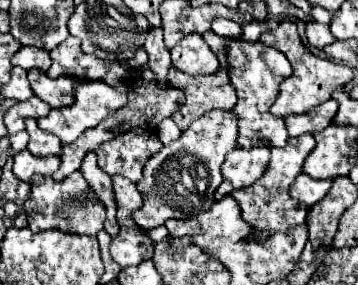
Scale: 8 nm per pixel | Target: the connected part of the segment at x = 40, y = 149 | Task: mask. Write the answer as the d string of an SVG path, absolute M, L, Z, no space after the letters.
M25 119L25 125L27 125L27 133L29 133L29 145L27 149L35 155L35 157L51 157L51 155L61 155L61 139L57 139L57 135L51 135L51 133L45 133L37 127L37 121L35 119Z

